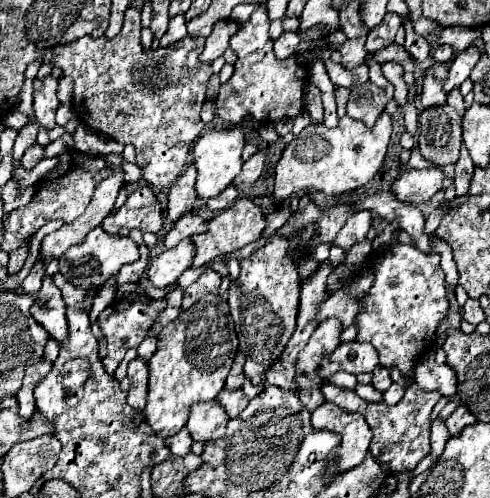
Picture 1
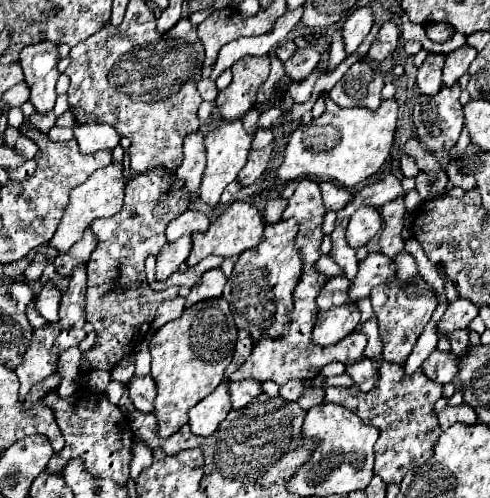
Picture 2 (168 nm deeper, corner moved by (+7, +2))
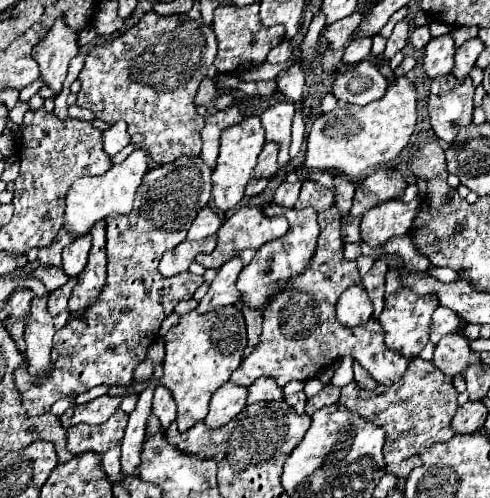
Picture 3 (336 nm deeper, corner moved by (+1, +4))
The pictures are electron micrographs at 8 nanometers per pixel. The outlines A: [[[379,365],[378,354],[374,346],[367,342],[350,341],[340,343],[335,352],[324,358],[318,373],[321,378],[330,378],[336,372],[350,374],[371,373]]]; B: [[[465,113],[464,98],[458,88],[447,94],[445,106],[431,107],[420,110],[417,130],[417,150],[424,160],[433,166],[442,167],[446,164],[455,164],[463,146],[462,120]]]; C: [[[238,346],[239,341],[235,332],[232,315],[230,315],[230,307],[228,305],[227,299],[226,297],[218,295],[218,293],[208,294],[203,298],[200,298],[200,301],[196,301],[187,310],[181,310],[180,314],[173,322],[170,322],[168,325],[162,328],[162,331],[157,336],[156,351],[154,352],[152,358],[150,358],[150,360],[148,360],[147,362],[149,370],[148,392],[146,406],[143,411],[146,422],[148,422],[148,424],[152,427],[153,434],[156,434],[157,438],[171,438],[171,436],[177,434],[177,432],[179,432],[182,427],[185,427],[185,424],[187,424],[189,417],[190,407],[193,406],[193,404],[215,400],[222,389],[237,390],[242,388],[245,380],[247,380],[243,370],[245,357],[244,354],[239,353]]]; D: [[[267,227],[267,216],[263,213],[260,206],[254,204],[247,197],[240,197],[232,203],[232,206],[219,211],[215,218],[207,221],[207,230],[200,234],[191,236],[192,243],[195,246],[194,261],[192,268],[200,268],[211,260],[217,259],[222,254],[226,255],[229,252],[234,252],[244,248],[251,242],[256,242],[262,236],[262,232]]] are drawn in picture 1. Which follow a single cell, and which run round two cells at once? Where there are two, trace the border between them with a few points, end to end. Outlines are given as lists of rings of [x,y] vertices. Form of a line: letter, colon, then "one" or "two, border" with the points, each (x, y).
A: one
B: one
C: two, border (238, 353), (233, 358), (226, 376), (225, 388)
D: one

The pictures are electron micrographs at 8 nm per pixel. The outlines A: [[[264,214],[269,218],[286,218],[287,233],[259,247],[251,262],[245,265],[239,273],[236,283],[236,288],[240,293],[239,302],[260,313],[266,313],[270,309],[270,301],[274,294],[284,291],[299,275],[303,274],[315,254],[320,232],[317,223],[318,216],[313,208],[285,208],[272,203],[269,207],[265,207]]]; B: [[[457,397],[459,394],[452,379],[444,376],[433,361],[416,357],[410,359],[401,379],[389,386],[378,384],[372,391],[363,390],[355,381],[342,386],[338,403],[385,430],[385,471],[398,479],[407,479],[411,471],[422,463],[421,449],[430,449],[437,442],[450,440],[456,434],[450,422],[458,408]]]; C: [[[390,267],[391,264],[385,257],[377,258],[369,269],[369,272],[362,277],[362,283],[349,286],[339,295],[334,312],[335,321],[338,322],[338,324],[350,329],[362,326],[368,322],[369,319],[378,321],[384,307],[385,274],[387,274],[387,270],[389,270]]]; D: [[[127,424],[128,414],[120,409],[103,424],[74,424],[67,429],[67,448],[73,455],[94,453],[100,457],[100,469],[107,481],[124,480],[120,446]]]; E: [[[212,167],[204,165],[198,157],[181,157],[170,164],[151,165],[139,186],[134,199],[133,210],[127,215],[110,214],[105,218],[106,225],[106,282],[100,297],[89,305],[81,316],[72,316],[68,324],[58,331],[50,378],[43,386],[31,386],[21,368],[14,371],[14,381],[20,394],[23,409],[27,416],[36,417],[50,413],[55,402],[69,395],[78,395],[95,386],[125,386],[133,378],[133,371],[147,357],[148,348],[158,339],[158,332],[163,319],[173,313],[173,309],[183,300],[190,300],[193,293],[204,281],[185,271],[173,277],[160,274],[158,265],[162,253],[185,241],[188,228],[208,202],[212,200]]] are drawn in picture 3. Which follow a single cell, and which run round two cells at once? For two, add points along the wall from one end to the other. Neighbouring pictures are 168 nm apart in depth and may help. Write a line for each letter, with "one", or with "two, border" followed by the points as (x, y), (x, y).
A: one
B: one
C: two, border (362, 282), (364, 290), (372, 303), (372, 318)
D: one
E: one

